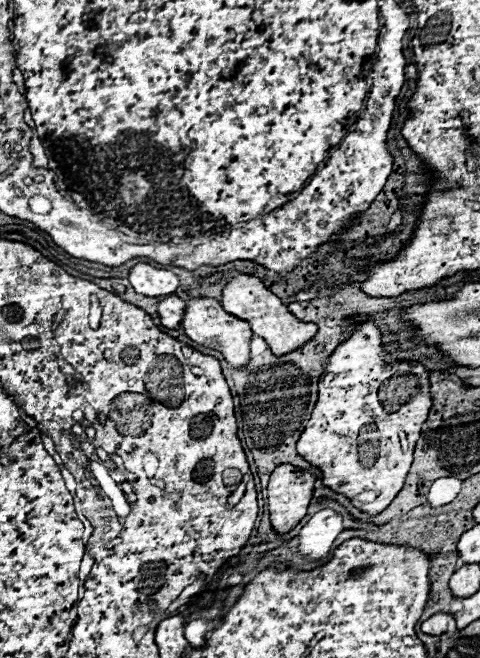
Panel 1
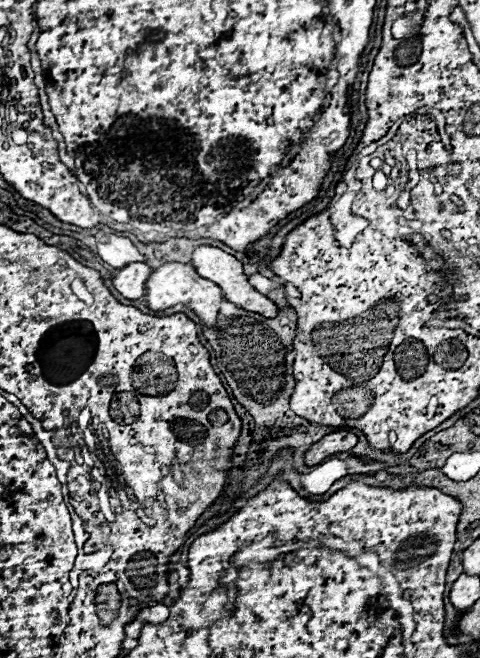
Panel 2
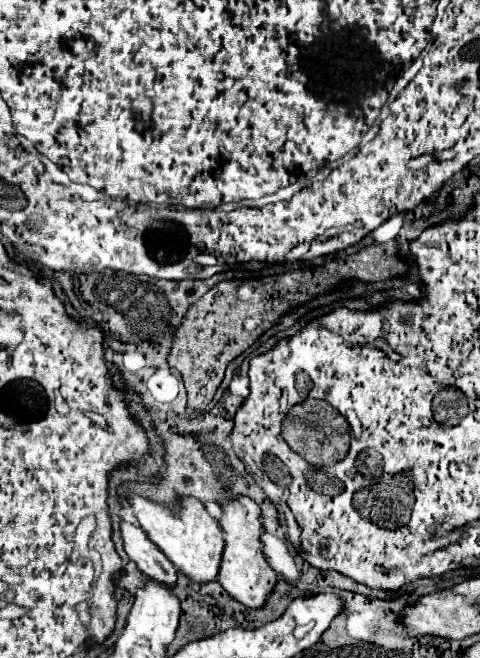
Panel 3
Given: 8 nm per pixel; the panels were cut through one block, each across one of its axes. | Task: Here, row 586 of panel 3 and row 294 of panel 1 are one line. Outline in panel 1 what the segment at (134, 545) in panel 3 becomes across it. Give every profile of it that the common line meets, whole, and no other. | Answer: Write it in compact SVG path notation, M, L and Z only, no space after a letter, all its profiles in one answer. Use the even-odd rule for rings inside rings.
M174 294L166 296L158 304L158 314L160 314L160 320L164 322L166 328L178 328L182 322L184 310L186 310L186 302L182 298L176 298Z

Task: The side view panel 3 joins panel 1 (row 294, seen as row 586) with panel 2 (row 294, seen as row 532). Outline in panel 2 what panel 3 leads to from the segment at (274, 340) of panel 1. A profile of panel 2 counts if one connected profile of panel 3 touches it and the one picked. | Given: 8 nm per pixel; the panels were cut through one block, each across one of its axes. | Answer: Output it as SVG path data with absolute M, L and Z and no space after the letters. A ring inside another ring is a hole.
M198 246L192 254L192 266L196 268L196 272L202 278L216 282L222 288L224 298L228 302L232 302L238 308L244 308L248 312L258 312L258 314L264 314L266 318L276 318L278 306L274 302L270 302L266 296L262 296L258 290L254 290L254 286L248 282L248 276L242 272L242 262L236 260L232 254L226 254L224 250L214 248L214 246Z

